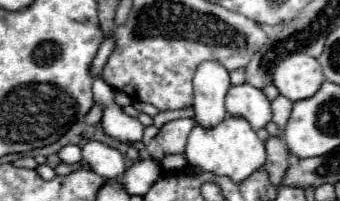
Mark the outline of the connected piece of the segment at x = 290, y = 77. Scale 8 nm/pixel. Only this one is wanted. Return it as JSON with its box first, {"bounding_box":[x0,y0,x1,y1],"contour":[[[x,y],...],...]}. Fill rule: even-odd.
{"bounding_box":[274,54,324,100],"contour":[[[290,54],[276,66],[274,70],[274,84],[282,96],[290,100],[304,100],[316,94],[322,86],[324,74],[322,66],[314,56],[308,54]]]}

